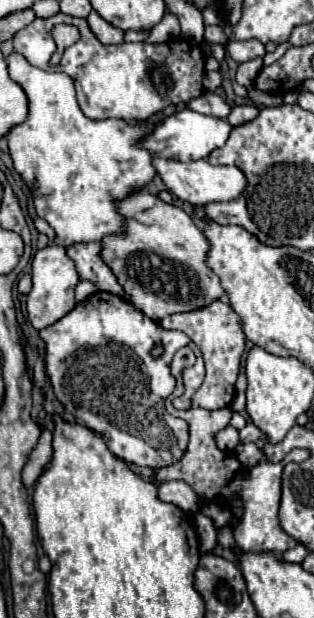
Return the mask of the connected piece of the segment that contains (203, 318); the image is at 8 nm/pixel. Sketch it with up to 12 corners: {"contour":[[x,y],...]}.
{"contour":[[226,300],[166,316],[204,356],[192,404],[230,406],[246,340]]}

